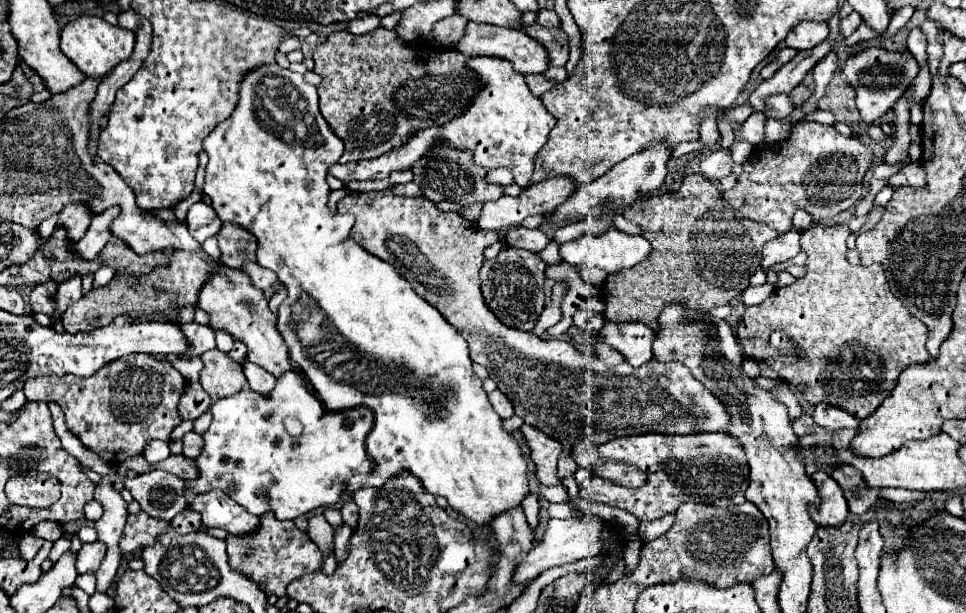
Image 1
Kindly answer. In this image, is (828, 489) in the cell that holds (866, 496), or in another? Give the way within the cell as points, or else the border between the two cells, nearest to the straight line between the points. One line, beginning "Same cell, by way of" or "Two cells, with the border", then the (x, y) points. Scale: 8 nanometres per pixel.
Two cells, with the border (830, 474), (830, 476), (841, 486), (841, 489), (843, 490), (849, 508), (849, 512)

